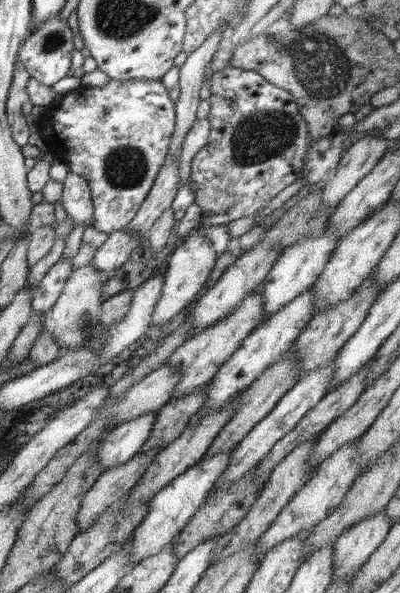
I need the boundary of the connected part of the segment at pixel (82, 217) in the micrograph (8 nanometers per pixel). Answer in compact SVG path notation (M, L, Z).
M68 173L62 185L61 203L65 212L72 218L74 226L91 226L94 212L92 194L87 181L77 174Z

